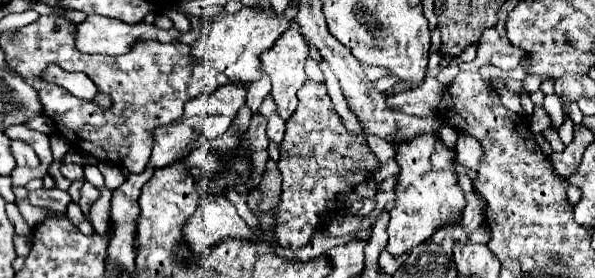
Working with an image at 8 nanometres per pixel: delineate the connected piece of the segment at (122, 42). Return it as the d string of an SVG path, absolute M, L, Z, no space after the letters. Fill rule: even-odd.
M87 16L85 22L79 24L79 50L83 52L99 52L99 54L127 54L141 40L159 40L159 42L179 42L181 32L177 28L163 30L155 24L139 22L139 24L123 24L121 20L111 20L103 16Z

